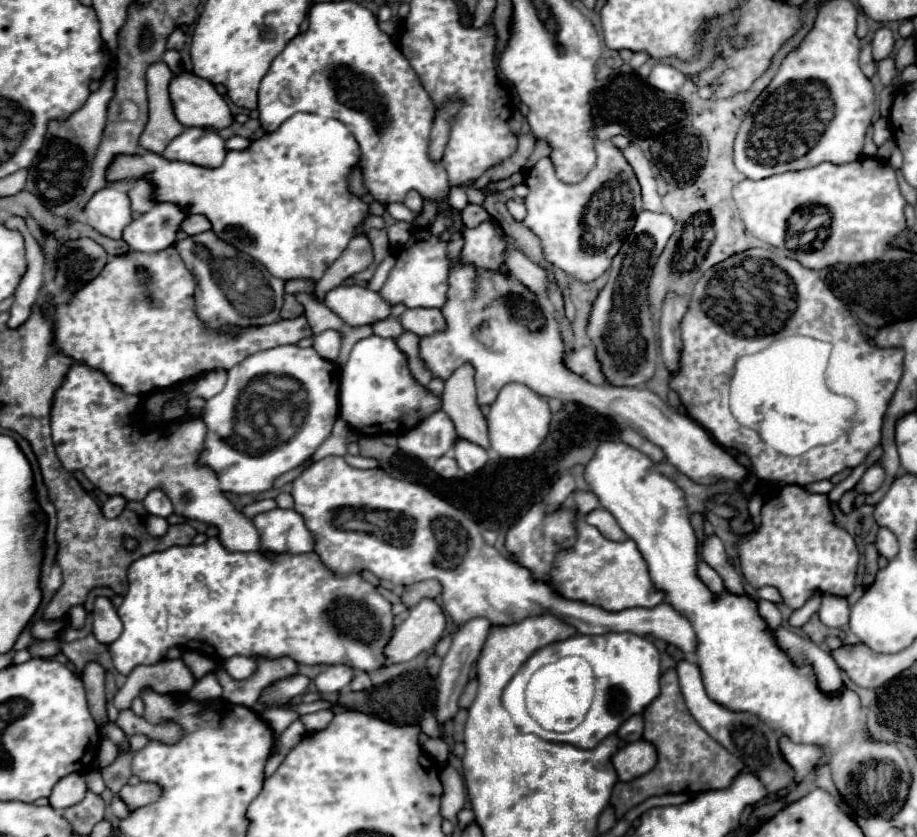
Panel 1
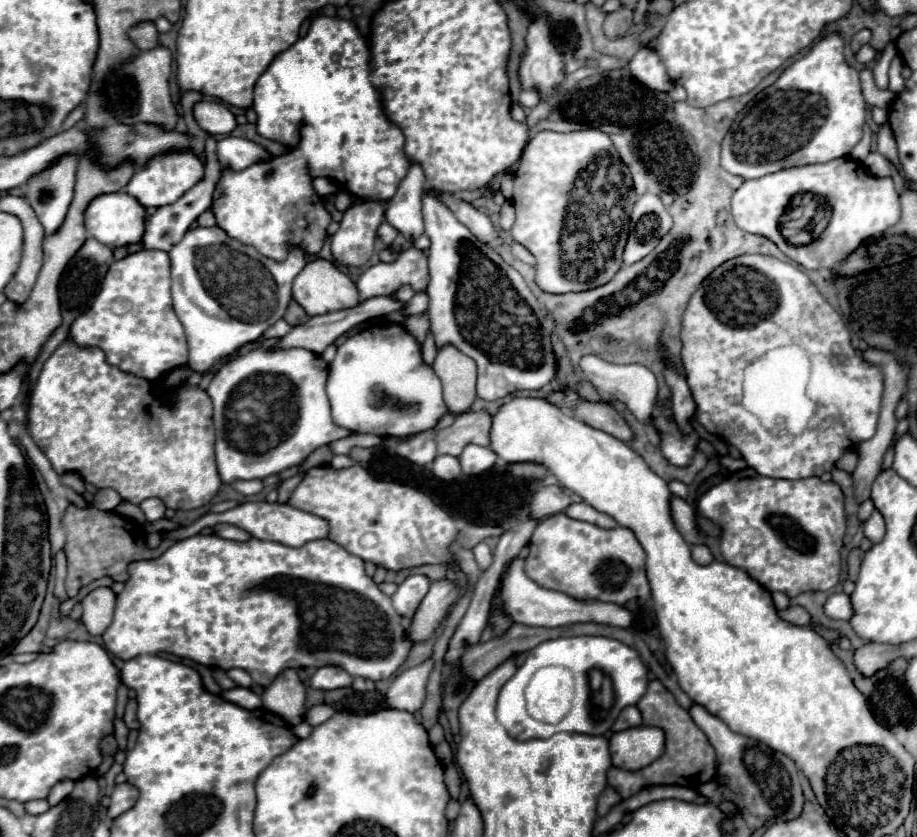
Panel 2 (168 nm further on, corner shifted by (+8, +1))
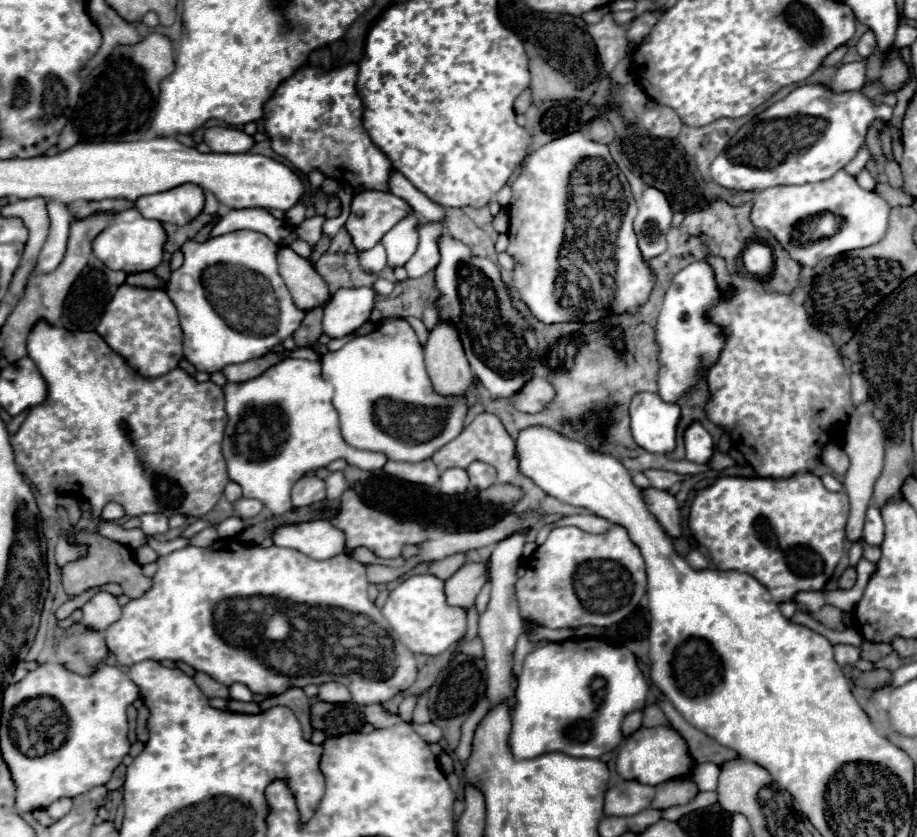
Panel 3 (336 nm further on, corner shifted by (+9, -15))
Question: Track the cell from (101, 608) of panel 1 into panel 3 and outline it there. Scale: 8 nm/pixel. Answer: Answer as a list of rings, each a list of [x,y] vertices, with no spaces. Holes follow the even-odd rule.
[[[97,592],[81,610],[81,622],[87,624],[87,628],[99,628],[101,632],[107,630],[121,616],[121,606],[117,604],[117,598],[109,592]]]

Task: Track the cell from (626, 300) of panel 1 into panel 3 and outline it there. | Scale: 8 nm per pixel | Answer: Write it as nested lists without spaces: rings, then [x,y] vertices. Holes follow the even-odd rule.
[[[649,186],[639,200],[639,212],[635,218],[635,234],[639,236],[639,248],[647,260],[665,252],[665,238],[671,226],[671,218],[673,210],[667,196],[661,190]]]

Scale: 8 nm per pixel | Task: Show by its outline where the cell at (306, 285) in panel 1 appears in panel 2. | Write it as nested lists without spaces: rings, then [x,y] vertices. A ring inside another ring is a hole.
[[[320,258],[306,262],[304,270],[294,280],[292,296],[306,310],[308,316],[320,316],[320,314],[328,314],[328,312],[336,312],[336,310],[348,310],[348,308],[354,308],[360,304],[356,284],[344,272],[340,272],[332,262],[326,262]]]

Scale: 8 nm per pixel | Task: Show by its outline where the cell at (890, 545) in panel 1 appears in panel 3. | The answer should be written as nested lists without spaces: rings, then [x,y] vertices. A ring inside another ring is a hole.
[[[869,506],[869,510],[867,510],[863,540],[873,546],[881,546],[881,542],[883,542],[883,518],[881,518],[879,508],[875,508],[875,506]]]

